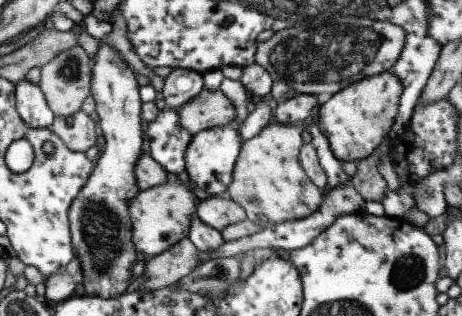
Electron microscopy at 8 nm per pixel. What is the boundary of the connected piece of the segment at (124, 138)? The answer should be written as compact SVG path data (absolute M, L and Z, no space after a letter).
M100 40L98 49L92 58L90 68L90 92L96 104L98 126L104 137L104 149L93 155L93 170L88 176L86 183L76 193L68 207L68 222L70 243L75 258L78 258L82 269L81 282L86 297L116 298L128 284L132 276L132 266L138 259L137 251L131 242L130 217L128 217L128 200L136 196L138 188L134 175L136 160L142 155L142 122L140 122L140 108L142 101L139 99L139 86L136 82L135 73L126 66L122 56L117 50Z

